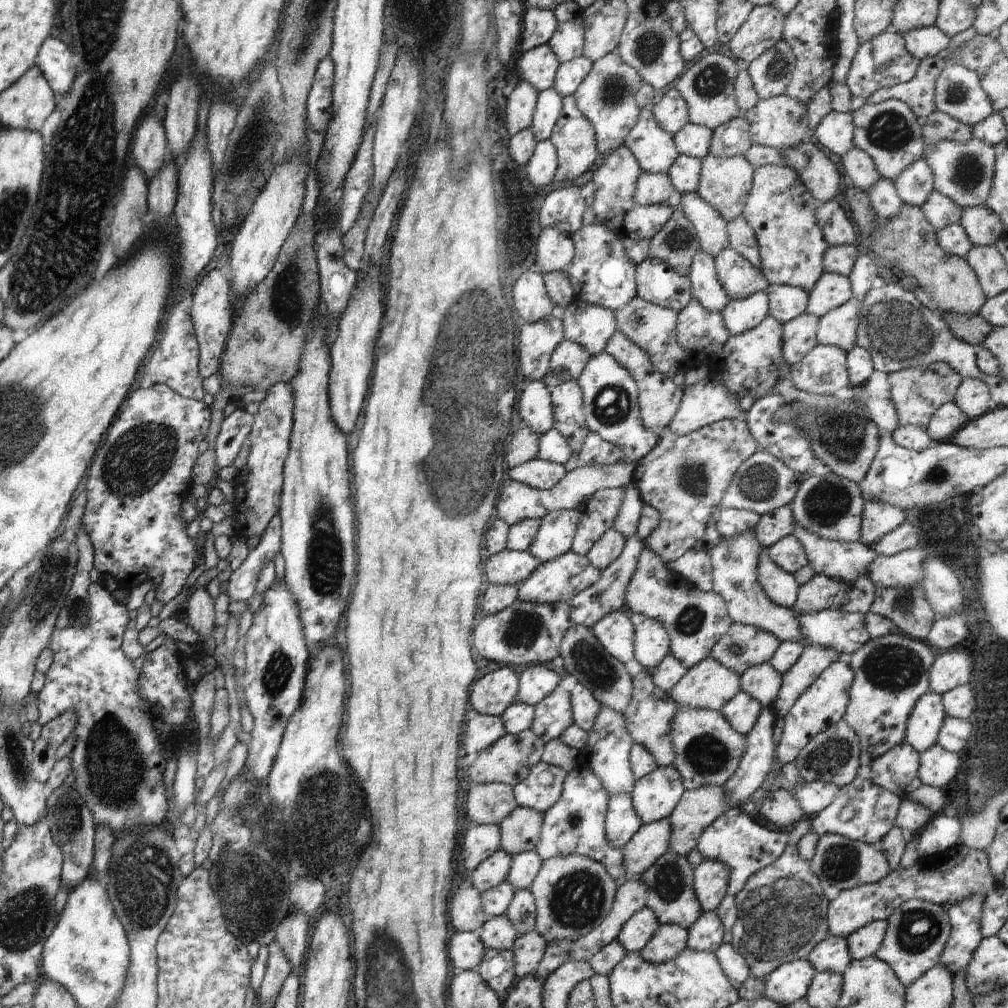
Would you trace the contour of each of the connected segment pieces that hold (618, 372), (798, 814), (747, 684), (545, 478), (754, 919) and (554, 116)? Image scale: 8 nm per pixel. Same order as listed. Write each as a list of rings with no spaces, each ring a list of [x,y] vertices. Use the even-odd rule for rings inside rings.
[[[606,352],[590,357],[590,360],[583,368],[582,374],[577,380],[583,394],[583,412],[585,421],[590,432],[596,433],[605,441],[615,444],[615,447],[620,447],[623,452],[623,457],[620,463],[635,463],[643,456],[646,456],[655,446],[658,436],[653,432],[646,430],[642,426],[641,418],[639,417],[638,406],[638,385],[632,378],[632,375]]]
[[[776,789],[766,797],[758,795],[756,801],[761,805],[762,816],[778,828],[795,826],[802,818],[806,818],[799,802],[786,789]]]
[[[768,663],[750,667],[740,675],[740,688],[753,696],[762,707],[770,707],[778,696],[782,675]]]
[[[536,458],[509,469],[507,476],[522,484],[540,490],[548,490],[560,482],[566,473],[564,465]]]
[[[796,844],[786,845],[786,850],[784,850],[772,864],[756,871],[746,881],[744,888],[735,896],[738,920],[731,930],[733,936],[731,945],[746,959],[752,976],[764,980],[775,968],[781,967],[782,964],[789,963],[796,959],[806,959],[808,953],[813,950],[814,945],[828,936],[829,926],[827,924],[827,910],[829,907],[829,900],[824,895],[823,888],[824,886],[821,884],[820,879],[811,871],[811,861],[807,861],[800,856]]]
[[[552,88],[538,93],[538,98],[533,112],[533,121],[529,126],[537,142],[548,141],[552,134],[554,125],[561,115],[562,97]]]

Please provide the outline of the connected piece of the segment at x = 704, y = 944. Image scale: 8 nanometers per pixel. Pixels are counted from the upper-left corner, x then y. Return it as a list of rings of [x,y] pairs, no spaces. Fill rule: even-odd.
[[[715,912],[704,913],[688,930],[687,947],[691,951],[714,953],[721,947],[724,929]]]

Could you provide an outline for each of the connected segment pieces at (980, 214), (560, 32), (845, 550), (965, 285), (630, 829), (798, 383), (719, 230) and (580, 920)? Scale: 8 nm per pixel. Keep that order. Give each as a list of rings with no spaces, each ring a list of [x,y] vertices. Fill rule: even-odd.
[[[985,205],[963,209],[959,224],[977,247],[993,246],[1004,230],[998,215]]]
[[[574,1],[559,4],[553,10],[557,25],[547,43],[560,64],[583,56],[582,11]]]
[[[798,524],[792,535],[802,543],[816,575],[826,575],[847,583],[866,575],[870,563],[878,556],[871,546],[860,541],[845,543],[826,540]]]
[[[903,204],[901,213],[895,219],[884,220],[879,231],[871,238],[869,248],[885,261],[890,262],[893,270],[899,273],[901,281],[905,280],[910,287],[920,287],[928,292],[928,296],[938,305],[936,312],[942,318],[946,311],[978,315],[985,303],[985,294],[974,269],[966,262],[966,258],[955,257],[942,250],[937,241],[937,230],[928,222],[920,207]]]
[[[618,793],[608,799],[605,814],[605,835],[608,844],[615,849],[623,849],[642,825],[634,810],[631,793]]]
[[[816,345],[797,363],[791,365],[791,381],[801,391],[815,395],[834,395],[852,386],[847,369],[847,352],[832,345]]]
[[[698,193],[682,195],[678,209],[682,209],[686,218],[694,225],[699,243],[701,244],[700,250],[716,258],[719,253],[729,247],[727,222],[720,216],[720,213],[711,204],[708,204]]]
[[[568,855],[545,860],[528,888],[534,895],[537,910],[535,931],[547,941],[573,941],[592,932],[608,916],[617,885],[606,867],[593,858]]]

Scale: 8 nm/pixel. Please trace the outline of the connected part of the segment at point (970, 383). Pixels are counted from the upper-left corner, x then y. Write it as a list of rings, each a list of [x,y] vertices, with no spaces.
[[[963,379],[956,391],[954,402],[970,420],[980,418],[993,409],[989,388],[978,379]]]

